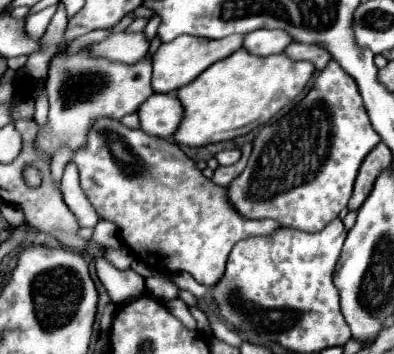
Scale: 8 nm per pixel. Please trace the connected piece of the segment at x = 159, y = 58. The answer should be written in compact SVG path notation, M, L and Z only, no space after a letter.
M182 35L170 43L162 43L158 47L158 51L152 55L152 63L154 63L152 89L154 89L154 93L172 93L172 91L188 85L212 63L216 63L216 61L232 55L236 49L240 49L242 39L244 37L240 37L240 35L232 35L232 37L218 39L218 41L210 41L210 39L196 39L196 37Z

